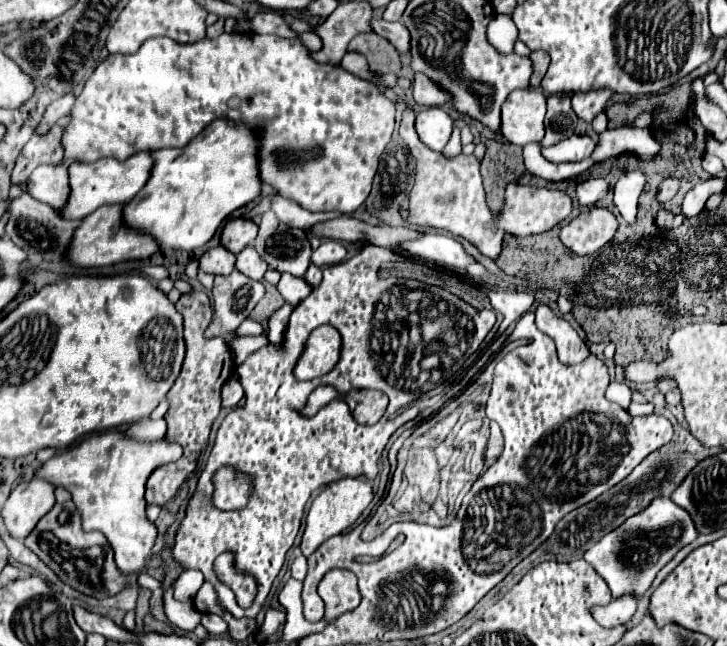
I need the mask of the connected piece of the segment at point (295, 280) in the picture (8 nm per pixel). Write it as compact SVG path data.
M287 272L281 274L281 280L279 280L277 288L279 288L281 296L285 298L285 302L289 302L293 306L297 306L301 300L305 300L313 292L313 288L305 282L303 276L301 278L299 276L289 276Z

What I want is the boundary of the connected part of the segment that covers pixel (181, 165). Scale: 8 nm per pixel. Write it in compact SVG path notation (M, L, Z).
M213 120L187 146L151 152L153 170L141 192L123 208L123 222L127 228L137 228L141 234L151 234L161 250L195 250L205 246L219 224L243 204L255 200L261 190L257 168L257 140L247 126L229 120Z

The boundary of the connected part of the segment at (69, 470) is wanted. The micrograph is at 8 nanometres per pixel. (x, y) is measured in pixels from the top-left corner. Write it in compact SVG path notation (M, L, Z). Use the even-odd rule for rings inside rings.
M121 432L93 434L79 444L55 454L35 470L35 478L51 480L71 492L85 530L103 532L115 550L115 562L123 572L143 572L157 538L157 528L145 516L145 482L153 468L181 458L181 446L167 442L143 444Z

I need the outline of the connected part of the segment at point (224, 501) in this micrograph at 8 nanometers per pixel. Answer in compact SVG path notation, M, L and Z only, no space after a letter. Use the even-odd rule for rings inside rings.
M229 464L221 466L215 472L213 484L215 484L213 504L219 510L241 510L247 506L247 502L253 494L253 478ZM217 498L221 502L217 502Z

